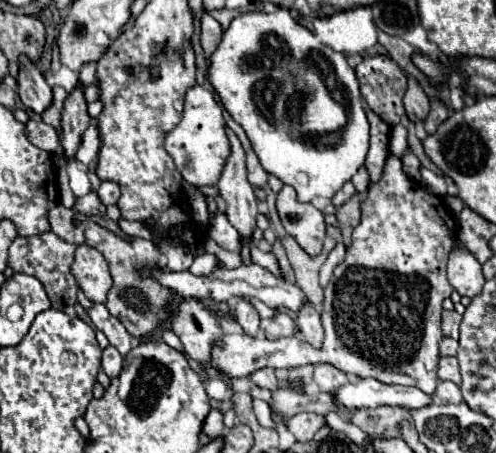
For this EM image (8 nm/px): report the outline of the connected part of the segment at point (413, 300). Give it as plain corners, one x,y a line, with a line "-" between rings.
389,155
383,177
369,185
367,201
361,205
361,223
353,231
353,243
347,249
347,257
335,267
335,273
325,287
325,307
321,321
325,327
325,343
321,349
309,347
309,343
295,337
269,341
263,335
249,339
249,335
223,335
221,345
211,349
211,367
225,373
231,379
247,377
257,369
291,369
299,365
331,363
345,373
355,373
363,379
377,379
385,385
417,387
427,395
437,389
437,363
441,333
441,303
453,293
447,281
447,255
455,247
455,221
445,209
443,201
411,181
403,173
401,159

